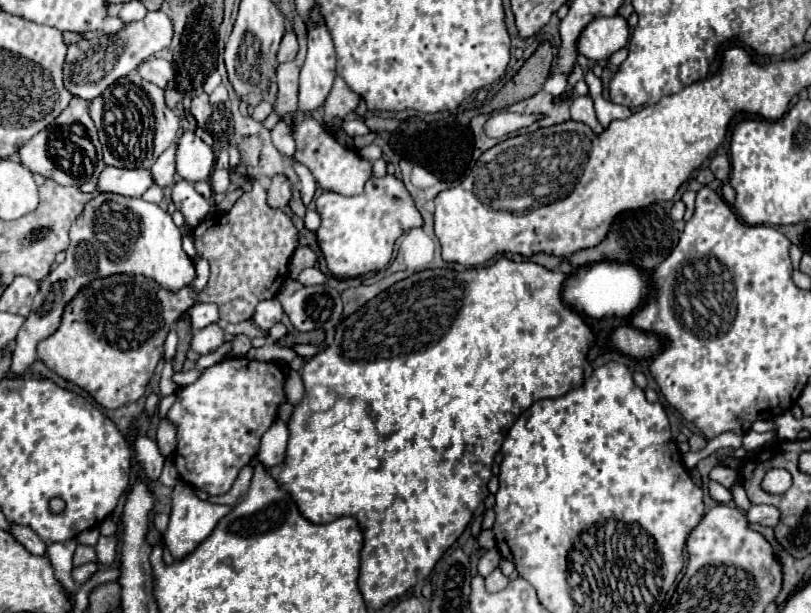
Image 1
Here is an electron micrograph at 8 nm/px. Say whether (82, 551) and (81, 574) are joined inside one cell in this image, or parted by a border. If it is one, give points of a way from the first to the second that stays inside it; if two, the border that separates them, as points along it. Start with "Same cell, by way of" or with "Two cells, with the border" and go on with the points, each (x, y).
Two cells, with the border (74, 567), (80, 567), (90, 562), (98, 563)

